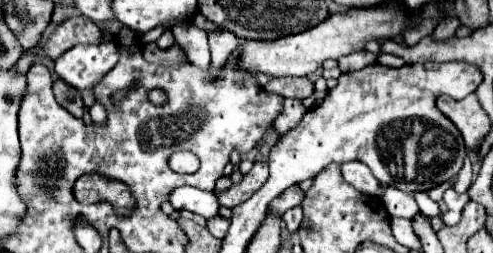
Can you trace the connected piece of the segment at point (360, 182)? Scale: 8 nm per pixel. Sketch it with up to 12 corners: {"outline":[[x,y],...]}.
{"outline":[[360,161],[340,165],[344,181],[370,195],[382,183]]}

